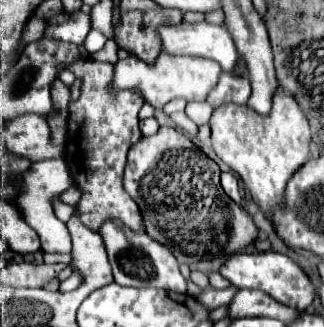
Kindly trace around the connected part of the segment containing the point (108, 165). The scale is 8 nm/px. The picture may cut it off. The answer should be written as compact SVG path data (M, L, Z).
M83 60L79 64L73 64L71 72L79 80L83 80L83 86L81 98L77 102L71 102L69 142L65 158L71 168L73 182L83 192L77 204L81 220L87 228L97 232L107 218L119 218L125 226L143 232L139 208L123 188L123 170L127 164L129 148L143 138L137 114L145 100L137 94L109 94L109 82L113 76L111 64Z

